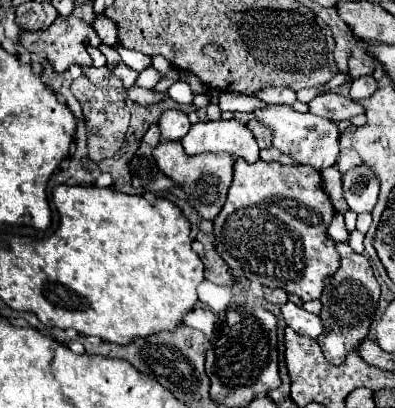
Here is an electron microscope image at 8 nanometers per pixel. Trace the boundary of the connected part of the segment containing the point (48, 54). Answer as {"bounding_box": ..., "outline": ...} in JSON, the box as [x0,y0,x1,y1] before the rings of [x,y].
{"bounding_box":[19,16,93,72],"outline":[[[57,16],[57,20],[39,32],[21,32],[19,44],[27,52],[43,54],[55,72],[65,72],[71,64],[91,66],[93,60],[85,50],[85,38],[93,28],[75,16]]]}

